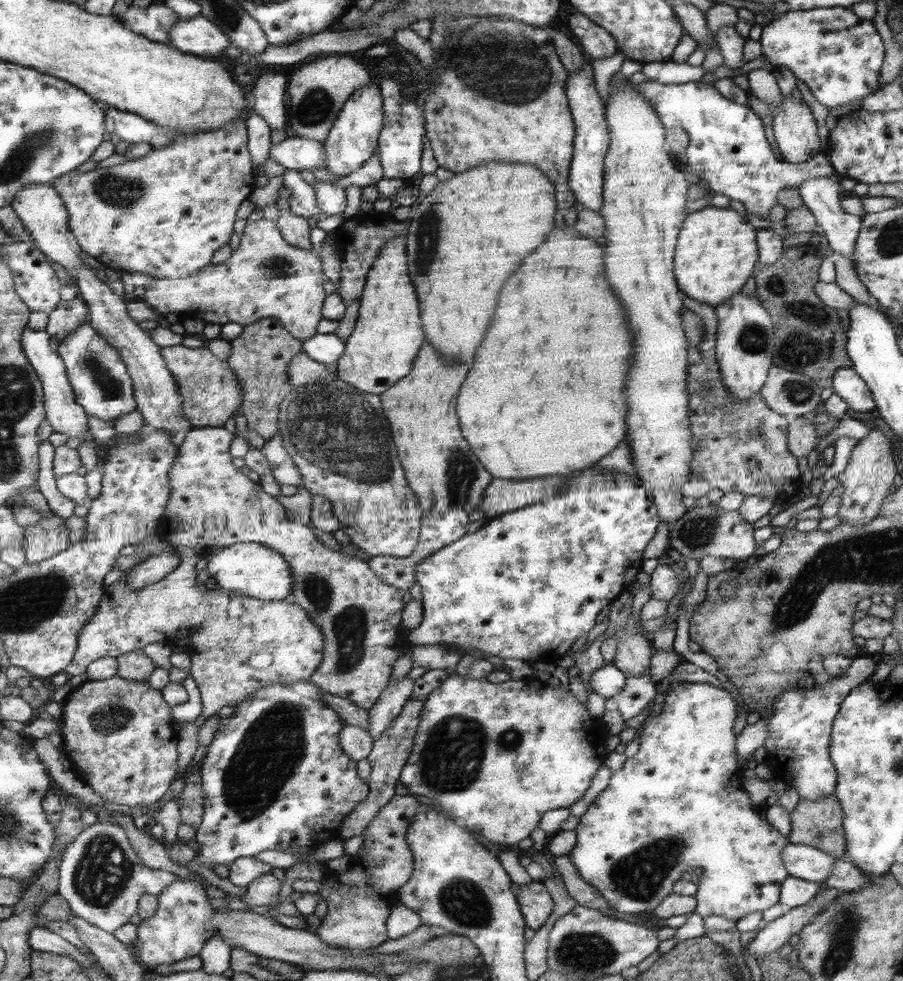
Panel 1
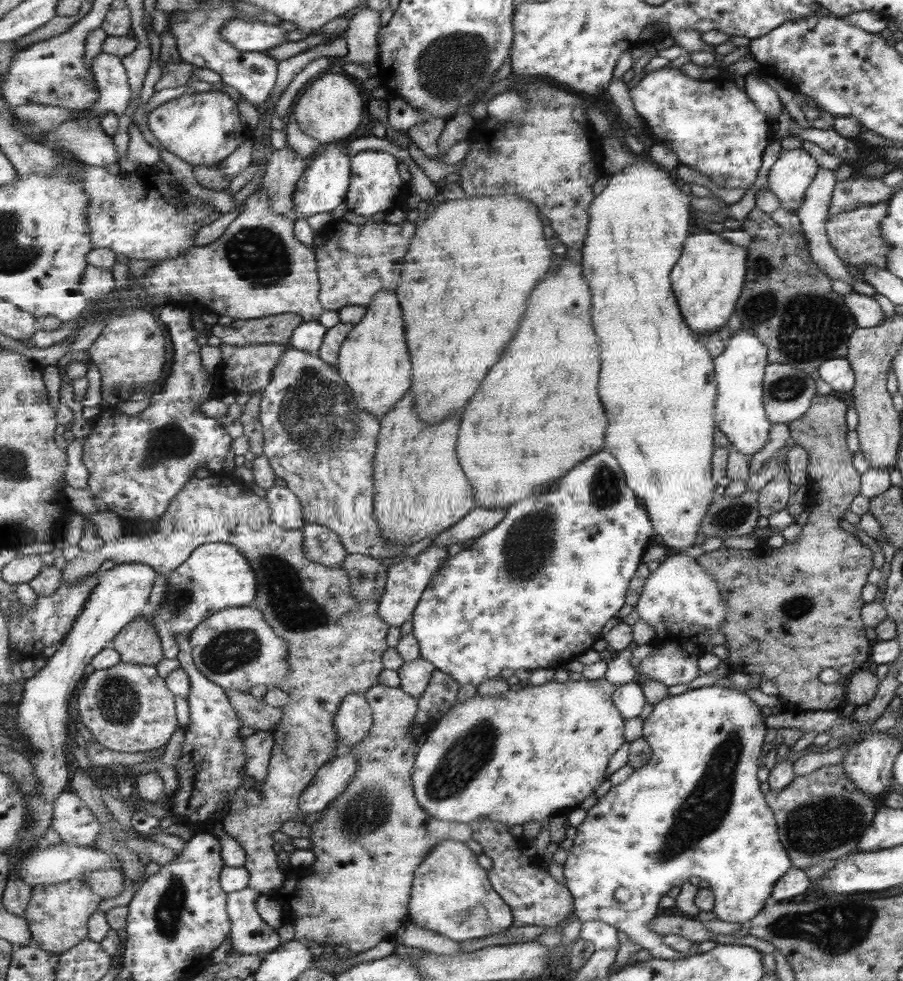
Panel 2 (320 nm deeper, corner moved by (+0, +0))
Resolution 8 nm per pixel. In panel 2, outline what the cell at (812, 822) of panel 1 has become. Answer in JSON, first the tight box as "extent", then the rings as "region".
{"extent":[765,764,881,869],"region":[[[841,764],[821,766],[810,774],[795,776],[787,788],[779,792],[769,790],[765,798],[778,826],[779,843],[790,857],[791,867],[800,869],[854,852],[881,807],[875,796],[867,798],[855,788]]]}

